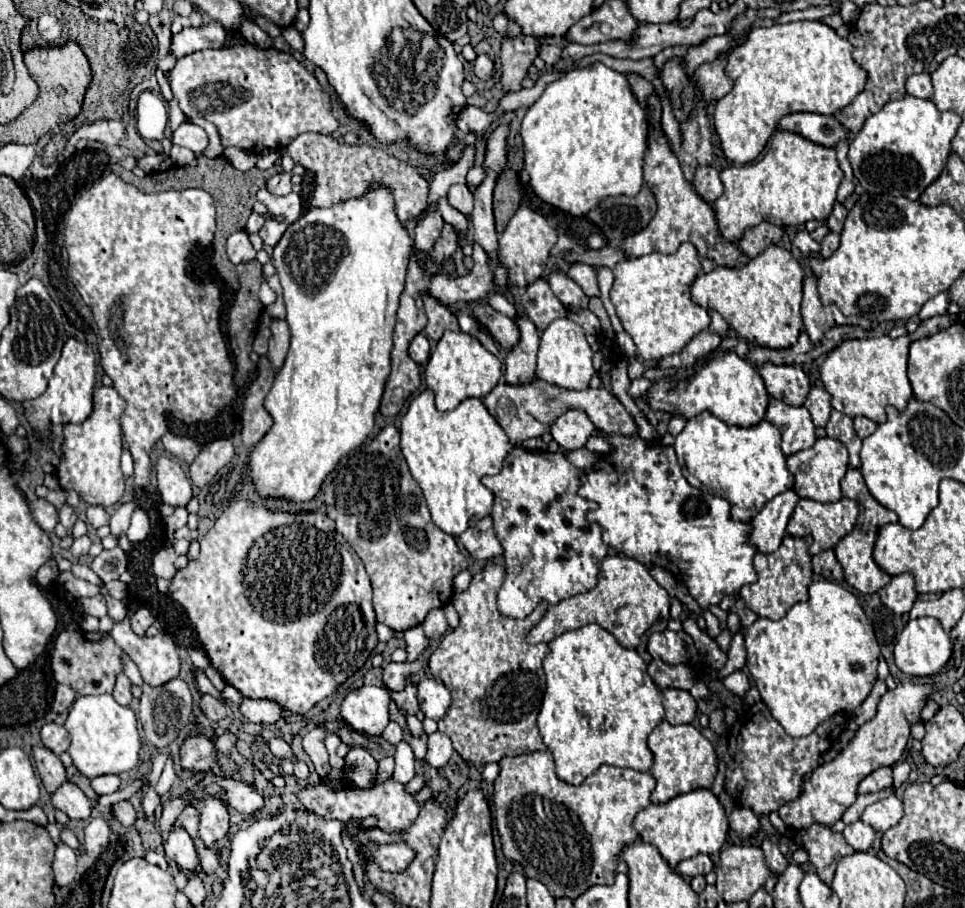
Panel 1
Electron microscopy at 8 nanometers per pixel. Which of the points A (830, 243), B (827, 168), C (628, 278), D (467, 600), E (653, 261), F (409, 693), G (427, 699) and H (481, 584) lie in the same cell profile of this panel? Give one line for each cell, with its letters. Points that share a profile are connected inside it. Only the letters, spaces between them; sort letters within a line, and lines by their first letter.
A
B
C E
D H
F
G

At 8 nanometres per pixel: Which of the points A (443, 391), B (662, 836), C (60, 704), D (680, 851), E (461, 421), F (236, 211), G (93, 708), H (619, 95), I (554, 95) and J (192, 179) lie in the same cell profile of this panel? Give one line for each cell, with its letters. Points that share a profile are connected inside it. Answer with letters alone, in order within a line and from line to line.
A
B D
C
E
F J
G
H I

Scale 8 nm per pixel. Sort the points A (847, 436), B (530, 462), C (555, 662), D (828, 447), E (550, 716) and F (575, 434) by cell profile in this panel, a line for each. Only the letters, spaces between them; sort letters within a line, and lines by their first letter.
A
B
C E
D
F

